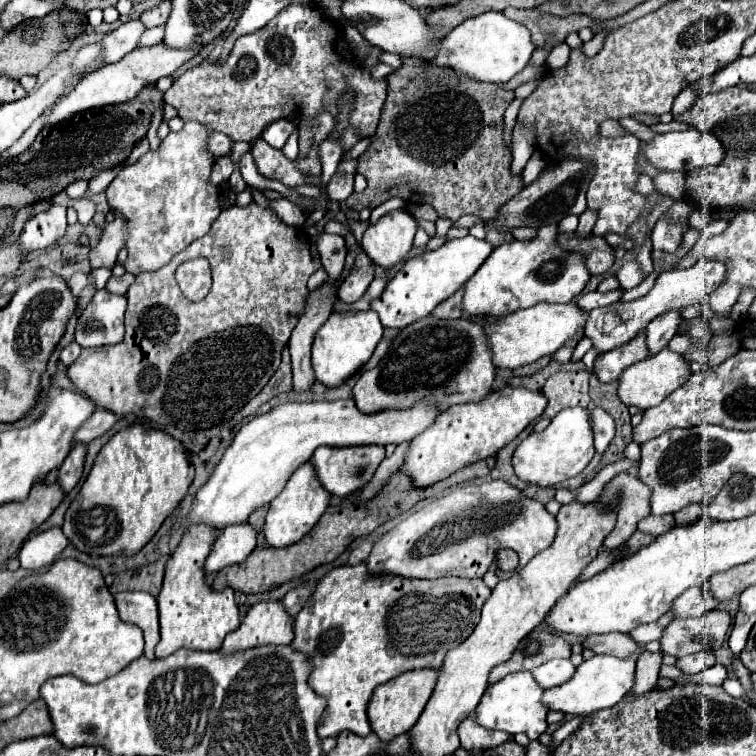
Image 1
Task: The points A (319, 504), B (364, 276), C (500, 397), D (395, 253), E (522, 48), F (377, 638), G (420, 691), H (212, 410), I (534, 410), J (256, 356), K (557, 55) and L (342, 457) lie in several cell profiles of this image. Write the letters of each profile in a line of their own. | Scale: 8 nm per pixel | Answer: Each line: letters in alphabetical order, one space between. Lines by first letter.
A
B
C I
D
E
F
G
H J
K
L

